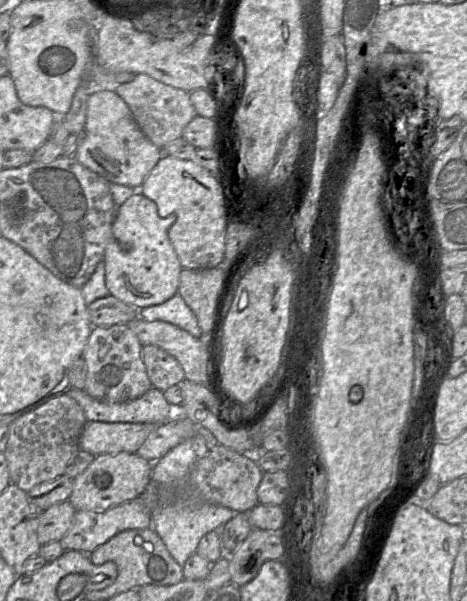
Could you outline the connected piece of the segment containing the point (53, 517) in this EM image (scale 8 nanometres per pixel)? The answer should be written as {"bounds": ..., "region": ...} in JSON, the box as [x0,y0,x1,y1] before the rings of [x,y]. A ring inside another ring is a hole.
{"bounds":[37,500,76,545],"region":[[[68,500],[54,504],[44,511],[40,516],[37,530],[39,543],[44,545],[60,541],[71,527],[76,512]]]}

